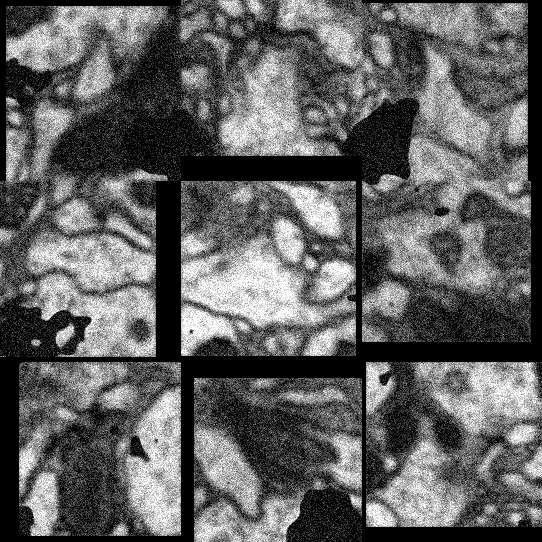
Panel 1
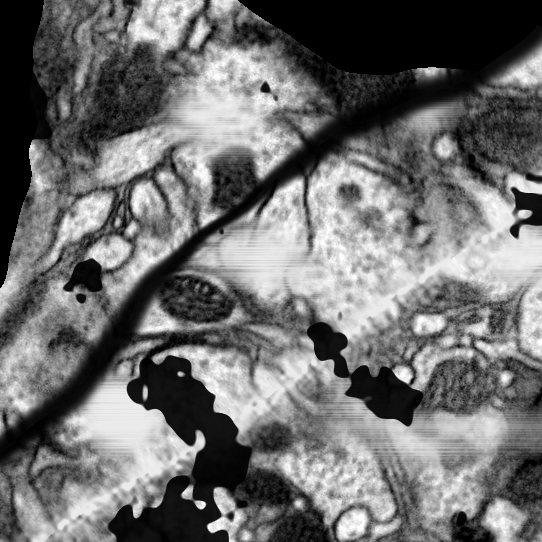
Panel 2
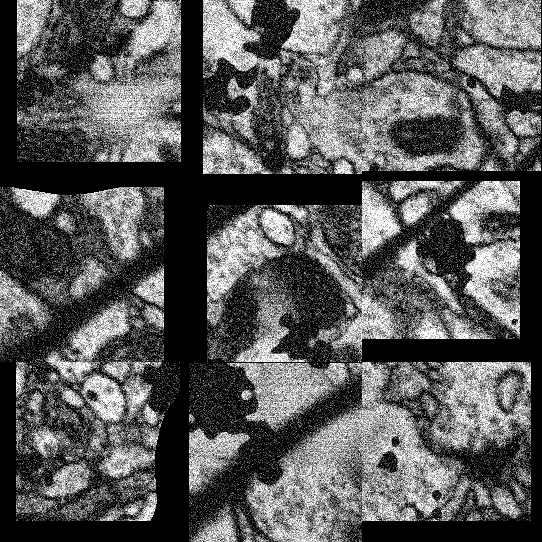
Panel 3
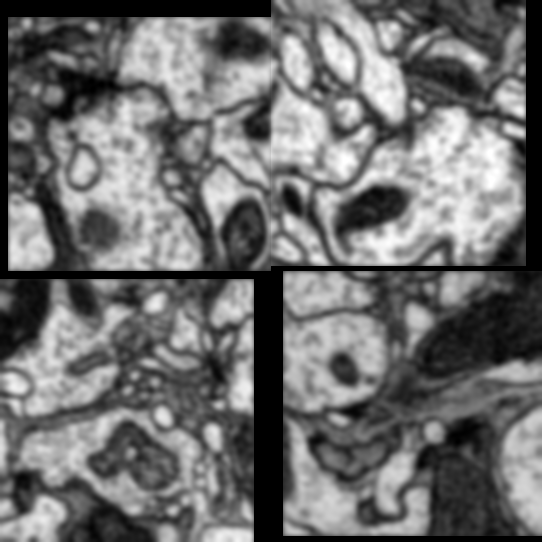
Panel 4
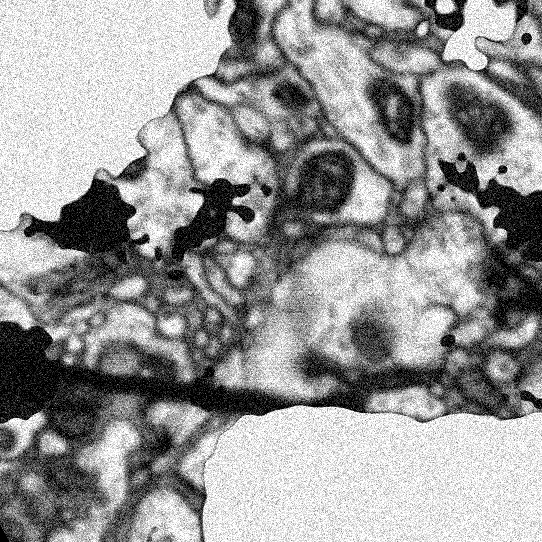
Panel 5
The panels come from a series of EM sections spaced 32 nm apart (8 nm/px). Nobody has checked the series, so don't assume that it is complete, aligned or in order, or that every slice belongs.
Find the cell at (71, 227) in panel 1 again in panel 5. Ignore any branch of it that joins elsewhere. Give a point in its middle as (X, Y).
(252, 122)

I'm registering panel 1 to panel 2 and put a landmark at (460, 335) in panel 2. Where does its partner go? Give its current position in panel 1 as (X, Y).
(375, 80)

